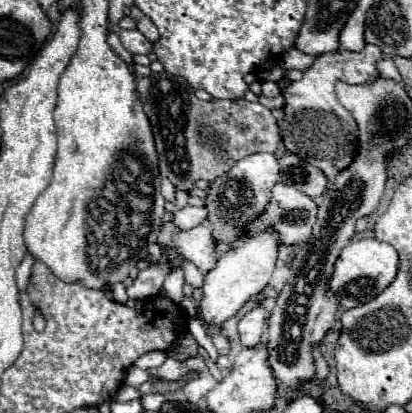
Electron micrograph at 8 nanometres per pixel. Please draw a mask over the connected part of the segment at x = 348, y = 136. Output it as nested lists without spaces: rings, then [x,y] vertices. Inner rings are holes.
[[[365,45],[365,49],[359,53],[323,53],[307,71],[303,71],[303,79],[291,83],[283,91],[285,119],[279,121],[279,129],[287,151],[319,167],[329,181],[333,181],[335,175],[353,161],[357,149],[357,123],[353,115],[337,101],[335,81],[345,81],[353,85],[373,81],[379,77],[375,67],[379,59],[383,59],[383,53],[375,45]]]

